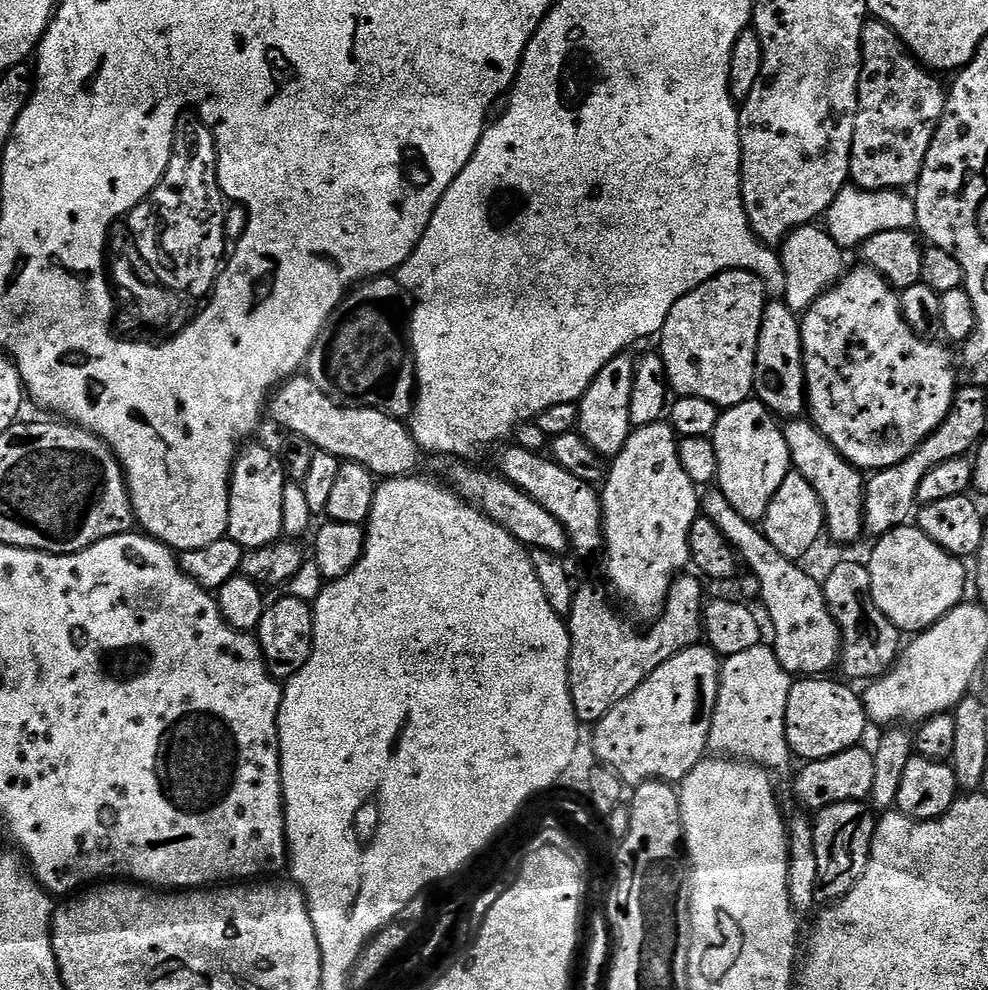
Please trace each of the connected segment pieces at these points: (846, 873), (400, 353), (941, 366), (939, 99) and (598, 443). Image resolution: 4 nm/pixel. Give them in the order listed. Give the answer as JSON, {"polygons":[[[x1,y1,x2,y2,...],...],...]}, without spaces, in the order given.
{"polygons":[[[847,800,834,806,826,806,815,813,814,858,818,864,816,899,820,902,835,902,847,896,866,870,872,839,876,833,877,817,863,800]],[[385,274,375,277,351,289,348,295,344,297,344,303,328,317,327,324,325,324,324,329,318,334,318,338,312,347,312,352,308,356,306,375,312,379,314,386,318,386,318,390,322,390,322,394,326,394,338,404,358,408,377,408,379,412,385,412,397,418,407,417,410,412,410,393,416,386,416,370,412,362,410,333,408,331,409,316,410,308,406,303,406,293,404,289,401,288,399,279,393,278,391,275]],[[859,266,860,268,849,267,844,275,840,277,837,284,832,285,827,292,822,293,809,308,802,313,800,320,800,337,802,338,802,350,804,351,804,387,806,389,806,412,815,428,833,444,834,450,848,460,853,467,859,470,879,470,889,468,902,458,906,458,916,447,926,439,950,414,952,403,958,391,956,384,956,360,952,357,953,349,937,342,932,338,925,338,914,334,902,314,902,306,897,289,888,283,882,274,878,274,873,268]],[[875,18,864,21,862,66,858,82,858,114,848,174,851,183,868,192,908,190,919,180,927,150,948,104,946,84,913,56,890,26]],[[621,354,606,366,590,382,586,394,578,402,580,418,578,431,581,440,594,449,599,456,611,458,619,454,622,446,626,446,628,435,634,427,630,418,630,394,634,394,634,374,636,373,636,360]]]}

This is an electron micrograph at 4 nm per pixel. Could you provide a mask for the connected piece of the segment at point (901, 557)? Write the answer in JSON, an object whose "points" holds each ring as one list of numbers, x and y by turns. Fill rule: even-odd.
{"points":[[901,526,892,529,875,541,876,549,872,557,866,560,870,570,870,590,878,610,890,618,890,622,904,634,919,634,932,628,950,610,965,603,964,591,970,588,970,572,964,569,965,561,958,556,950,555,942,546,938,546,916,526]]}

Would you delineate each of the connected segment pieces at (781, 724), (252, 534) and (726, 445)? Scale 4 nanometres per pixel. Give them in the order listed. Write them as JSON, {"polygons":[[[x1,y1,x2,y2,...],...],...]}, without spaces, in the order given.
{"polygons":[[[767,643,727,657,720,665,720,689,710,722,709,749,717,757,747,762,765,770,793,763,792,748,786,738,786,702,793,683,793,677,780,665]],[[249,443,237,455,236,465,232,467,232,483,228,485,228,535,227,539,238,542,238,546,245,550,265,548,277,543,281,539,282,526,282,498,286,477,284,467,280,464,279,455,260,444]],[[749,398,732,408,725,408,710,437,714,454,718,454,718,490,742,514,753,522,763,521,766,510,778,494,778,486,793,471,790,450,781,421,768,411,761,400]]]}

